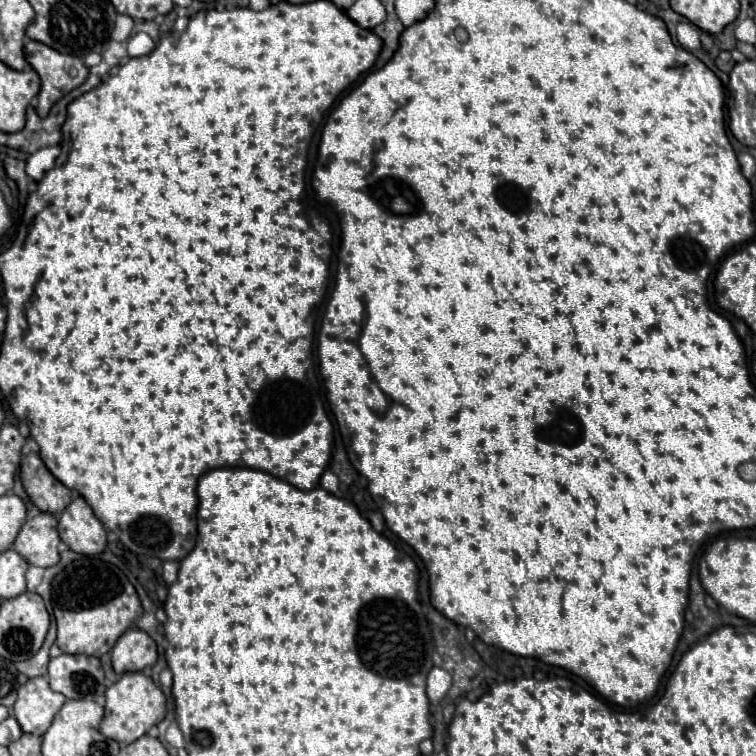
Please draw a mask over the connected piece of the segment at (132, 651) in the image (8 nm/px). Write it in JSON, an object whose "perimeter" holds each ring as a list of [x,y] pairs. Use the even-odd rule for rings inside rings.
{"perimeter":[[[139,628],[127,630],[113,646],[111,662],[117,674],[143,670],[157,662],[157,644],[147,632]]]}

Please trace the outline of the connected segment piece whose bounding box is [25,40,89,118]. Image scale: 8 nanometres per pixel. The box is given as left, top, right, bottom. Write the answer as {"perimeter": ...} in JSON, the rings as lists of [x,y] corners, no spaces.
{"perimeter":[[[29,40],[25,44],[25,56],[41,78],[41,92],[37,96],[37,114],[41,118],[49,114],[51,106],[57,100],[61,100],[73,88],[81,86],[89,74],[89,68],[81,58],[57,52],[43,42]]]}

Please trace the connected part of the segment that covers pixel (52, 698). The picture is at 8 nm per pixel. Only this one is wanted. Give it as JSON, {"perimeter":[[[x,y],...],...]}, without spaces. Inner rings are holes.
{"perimeter":[[[39,676],[19,688],[17,702],[13,704],[13,716],[21,724],[23,732],[43,736],[63,704],[65,696],[53,692],[47,678]]]}

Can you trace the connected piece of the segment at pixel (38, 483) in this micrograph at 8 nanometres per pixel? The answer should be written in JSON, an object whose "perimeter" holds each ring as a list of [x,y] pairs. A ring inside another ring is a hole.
{"perimeter":[[[29,452],[21,462],[21,482],[33,504],[41,512],[61,514],[71,502],[71,490],[63,486],[43,464],[37,452]]]}

